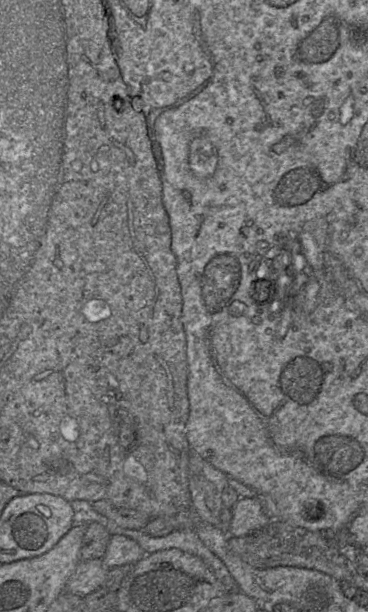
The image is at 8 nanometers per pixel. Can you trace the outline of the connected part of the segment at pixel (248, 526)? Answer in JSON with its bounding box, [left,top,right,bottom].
[229,497,272,536]

